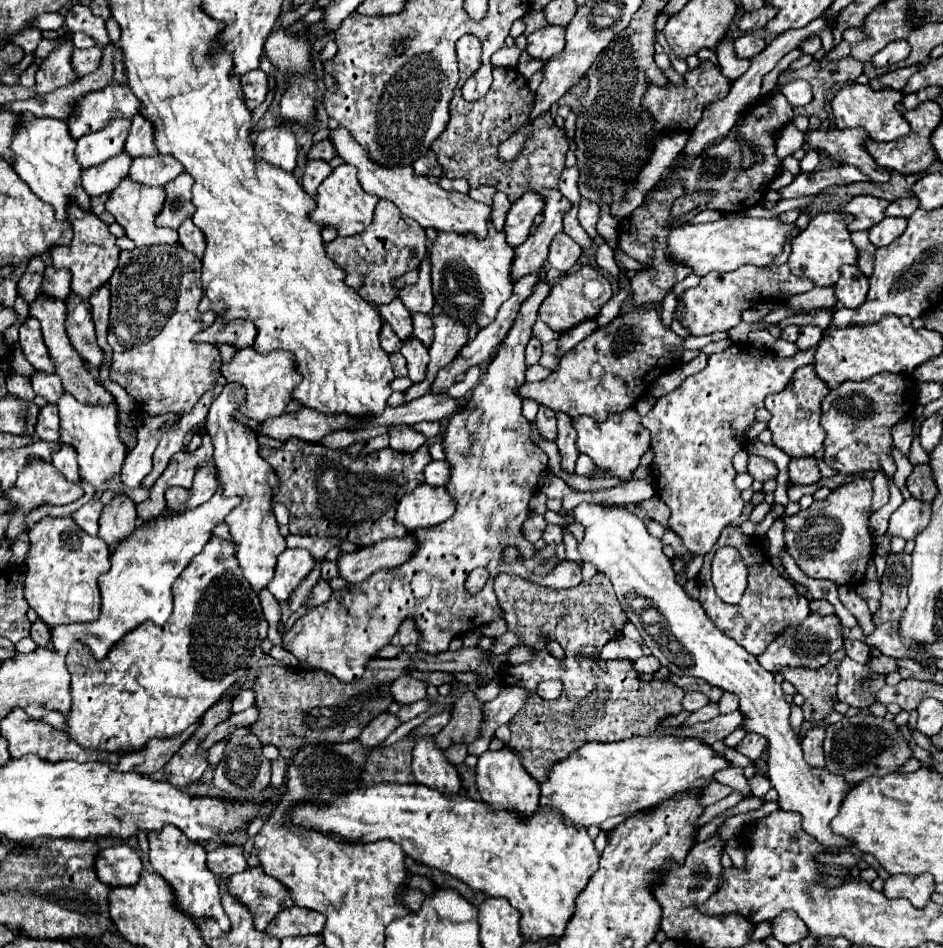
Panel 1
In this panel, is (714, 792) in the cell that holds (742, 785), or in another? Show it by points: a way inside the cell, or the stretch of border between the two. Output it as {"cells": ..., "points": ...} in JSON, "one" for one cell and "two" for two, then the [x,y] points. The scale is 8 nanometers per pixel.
{"cells":"two","points":[[713,779],[717,783],[720,783],[721,785],[730,786],[730,788],[732,788],[732,790],[734,791]]}

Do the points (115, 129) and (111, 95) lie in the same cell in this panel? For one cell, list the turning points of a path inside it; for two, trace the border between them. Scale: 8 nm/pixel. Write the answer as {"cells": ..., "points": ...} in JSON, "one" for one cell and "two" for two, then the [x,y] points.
{"cells":"two","points":[[77,141],[84,134],[101,130],[114,118],[124,117],[131,119]]}

